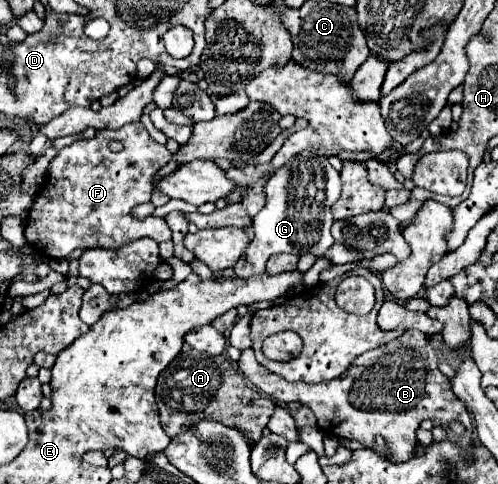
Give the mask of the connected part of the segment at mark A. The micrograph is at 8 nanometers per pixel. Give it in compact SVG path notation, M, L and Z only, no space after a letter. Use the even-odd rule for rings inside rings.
M195 349L189 353L179 353L159 375L155 399L159 405L161 425L169 437L175 437L179 431L191 427L199 419L215 419L245 431L251 443L259 441L275 405L267 395L257 393L253 387L249 387L249 383L245 383L245 377L237 371L233 361L223 355L211 357Z

